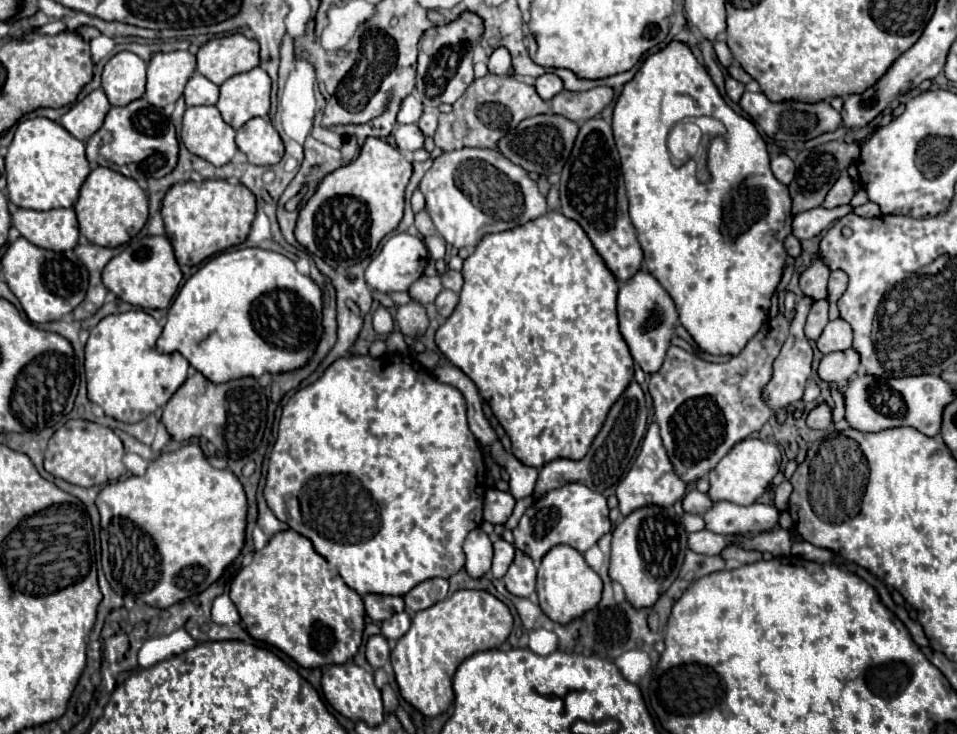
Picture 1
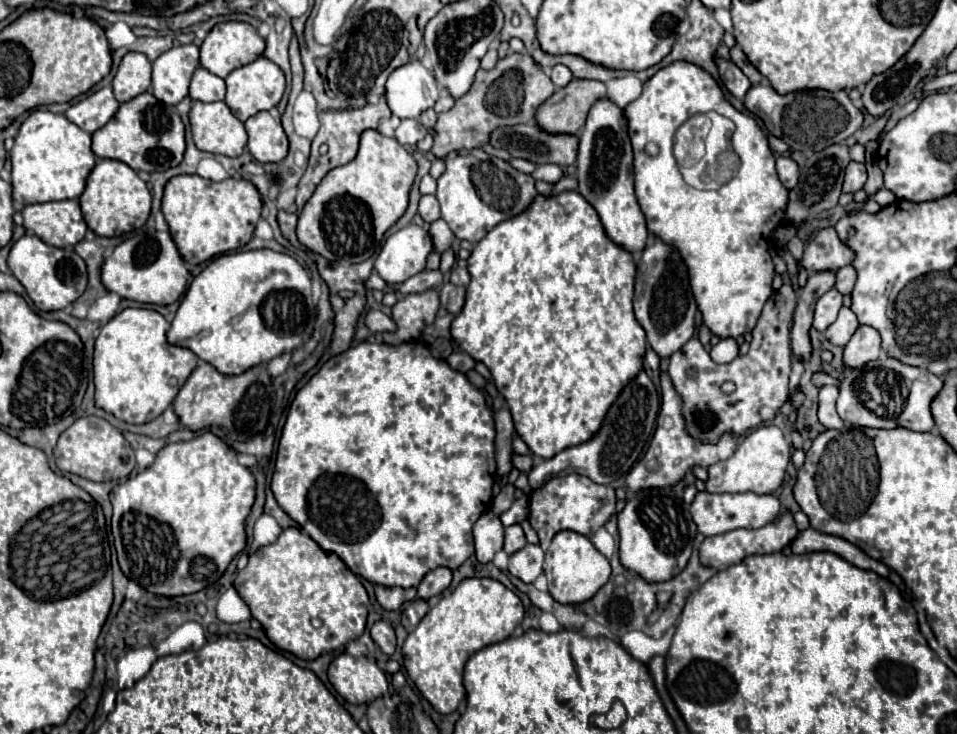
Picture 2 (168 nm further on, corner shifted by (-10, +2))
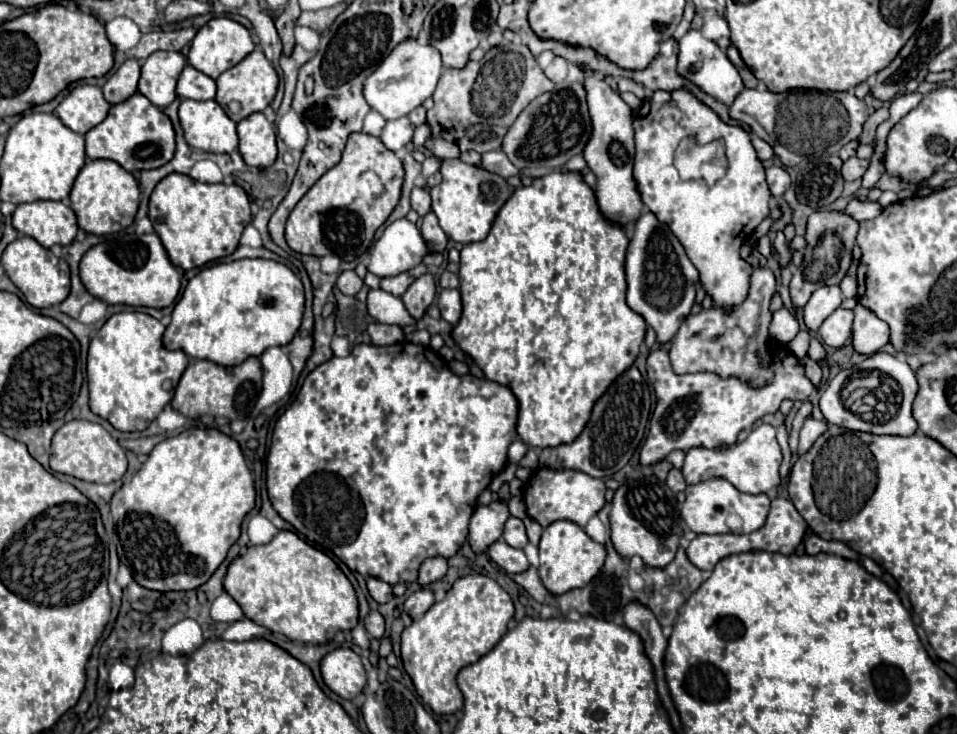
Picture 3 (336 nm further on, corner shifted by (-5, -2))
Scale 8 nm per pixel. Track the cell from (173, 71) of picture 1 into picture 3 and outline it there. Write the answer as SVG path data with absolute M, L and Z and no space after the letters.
M158 50L142 64L138 92L142 92L154 106L166 108L176 100L176 82L188 58L182 52Z

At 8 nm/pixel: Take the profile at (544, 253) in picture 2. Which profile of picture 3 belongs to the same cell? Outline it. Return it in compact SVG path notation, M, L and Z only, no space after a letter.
M554 170L538 180L532 182L532 186L520 186L510 196L510 200L502 206L498 212L492 230L486 240L474 242L462 248L460 252L460 294L462 294L462 318L452 328L452 340L482 368L488 380L494 380L506 388L510 388L518 400L518 422L516 432L520 440L532 448L548 448L558 444L570 444L570 440L576 440L586 426L586 420L590 418L592 406L596 404L598 396L610 388L610 384L630 368L638 356L640 344L646 334L646 322L642 316L632 312L626 304L626 274L624 274L624 262L626 262L626 250L628 250L628 236L622 226L614 226L598 210L594 192L590 186L586 186L578 172L560 172Z

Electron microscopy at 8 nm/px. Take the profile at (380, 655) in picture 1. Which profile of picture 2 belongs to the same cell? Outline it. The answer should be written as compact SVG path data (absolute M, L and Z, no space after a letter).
M385 620L375 622L373 628L371 628L371 638L387 656L393 654L393 650L395 650L395 630L393 630L391 624L387 624Z

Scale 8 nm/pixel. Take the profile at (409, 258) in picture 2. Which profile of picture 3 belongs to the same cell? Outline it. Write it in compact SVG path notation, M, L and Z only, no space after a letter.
M406 218L386 226L384 234L370 252L368 270L378 278L398 276L418 266L426 256L426 244L416 224Z

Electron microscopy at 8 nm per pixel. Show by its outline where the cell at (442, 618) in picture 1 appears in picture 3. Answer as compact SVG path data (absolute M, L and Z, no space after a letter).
M472 574L456 580L444 600L436 602L424 616L404 628L400 642L404 670L412 678L418 696L436 714L454 714L462 708L464 698L456 686L456 674L460 668L490 652L508 632L508 622L512 618L514 604L508 592L496 580Z

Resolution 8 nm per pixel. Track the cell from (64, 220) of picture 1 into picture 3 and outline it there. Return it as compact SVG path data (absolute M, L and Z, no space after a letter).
M36 200L30 204L20 204L12 214L12 226L30 238L34 238L44 248L54 244L72 244L78 232L76 214L66 202Z

